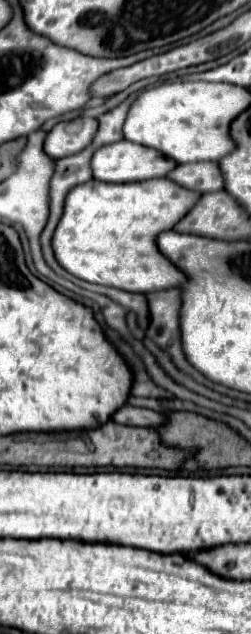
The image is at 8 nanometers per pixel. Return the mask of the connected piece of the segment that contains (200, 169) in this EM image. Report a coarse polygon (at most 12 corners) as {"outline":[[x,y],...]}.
{"outline":[[216,162],[180,164],[166,176],[194,192],[222,190]]}

